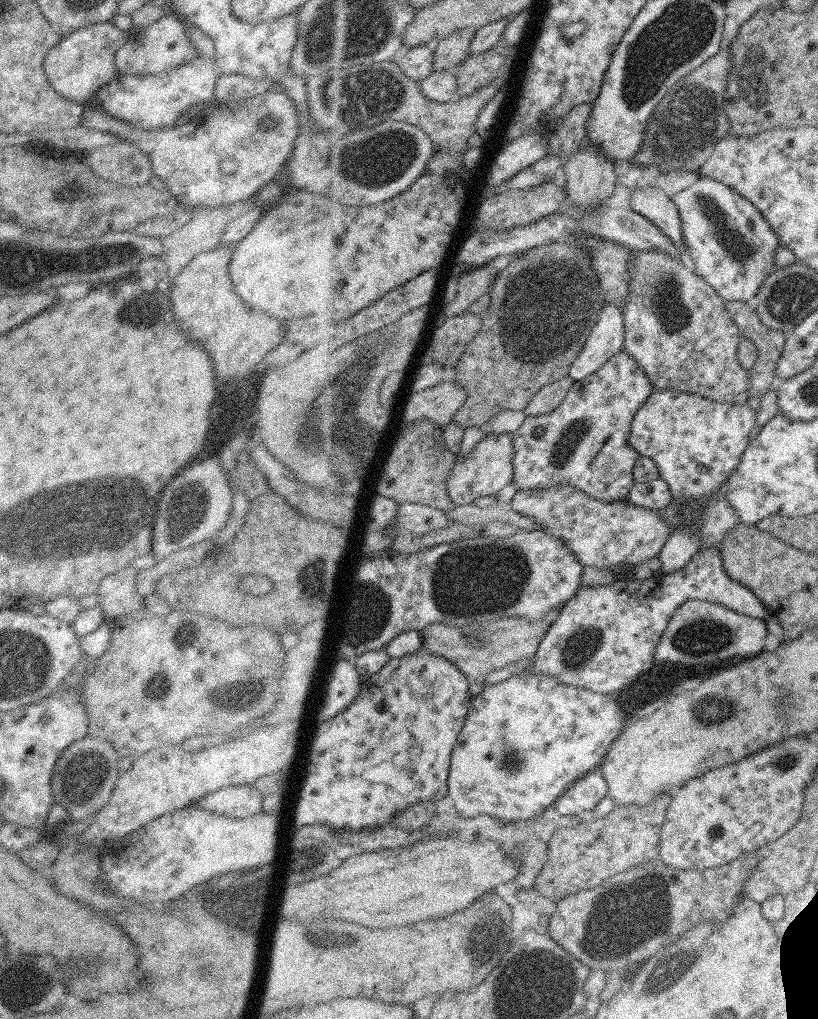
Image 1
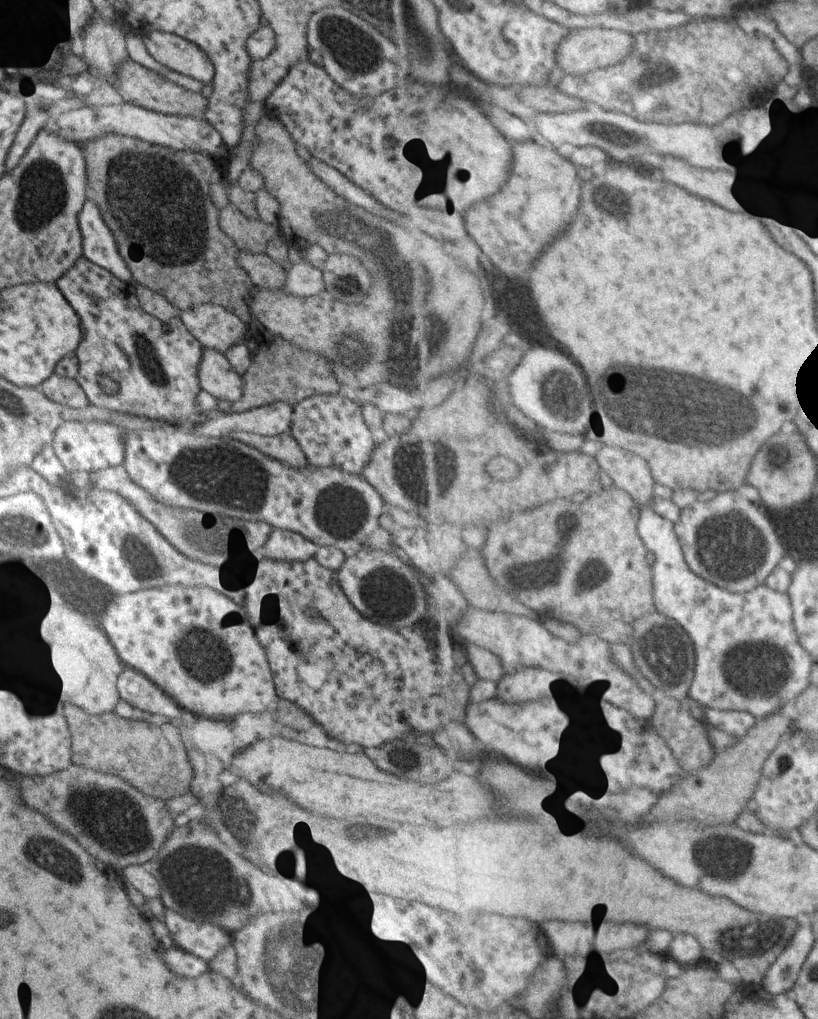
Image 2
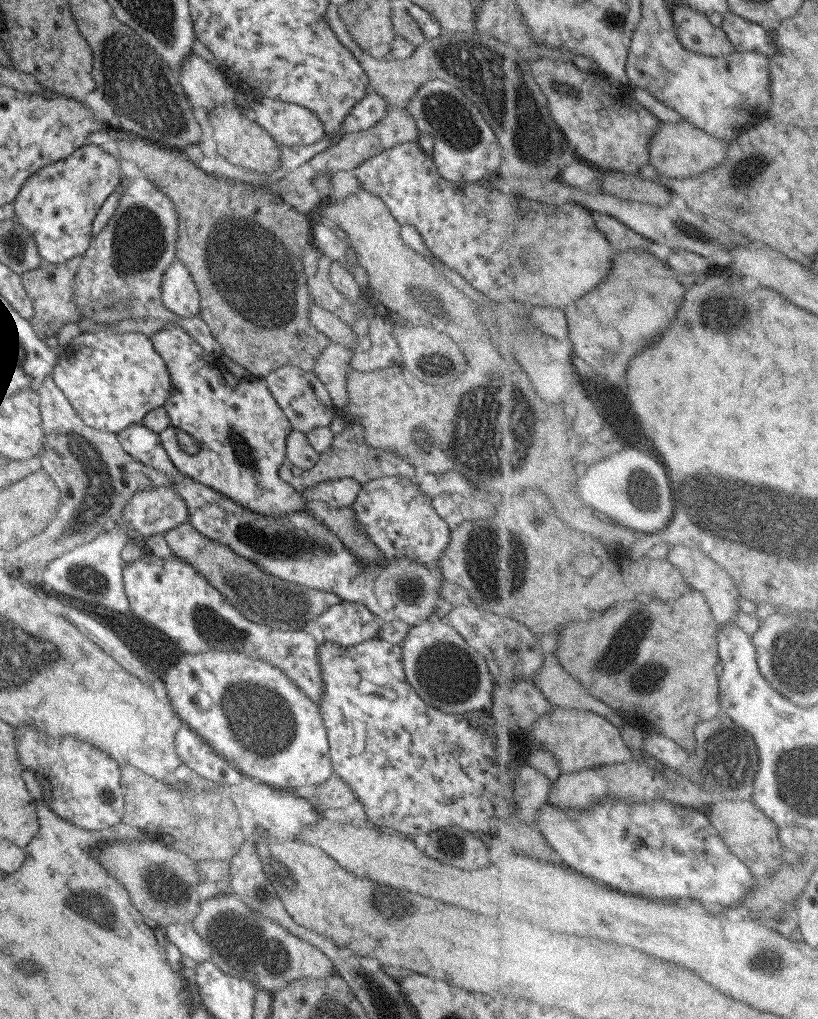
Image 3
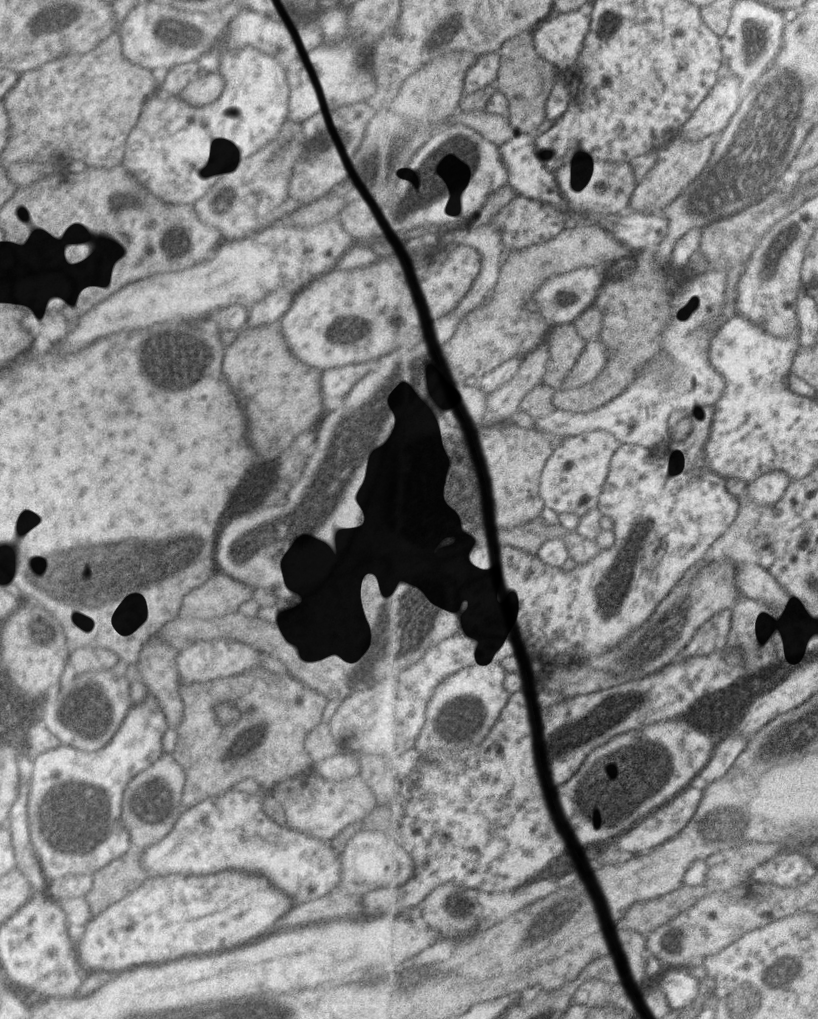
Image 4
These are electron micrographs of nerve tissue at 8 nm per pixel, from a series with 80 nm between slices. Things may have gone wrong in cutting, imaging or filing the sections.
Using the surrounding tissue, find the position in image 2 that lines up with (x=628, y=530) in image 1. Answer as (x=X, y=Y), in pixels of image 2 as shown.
(x=86, y=429)

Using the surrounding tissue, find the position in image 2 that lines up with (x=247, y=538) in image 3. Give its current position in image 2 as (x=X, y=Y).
(x=172, y=475)

